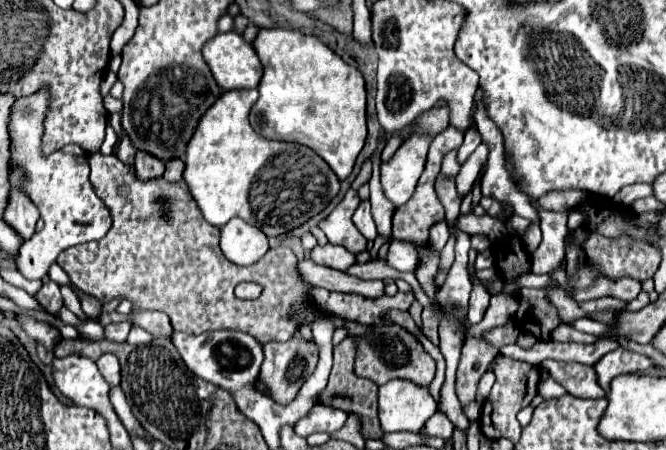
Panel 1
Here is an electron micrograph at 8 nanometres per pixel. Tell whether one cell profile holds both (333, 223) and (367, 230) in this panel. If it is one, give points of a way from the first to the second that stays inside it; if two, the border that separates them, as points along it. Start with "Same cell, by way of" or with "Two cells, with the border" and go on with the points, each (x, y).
Two cells, with the border (362, 200), (354, 212), (353, 221), (365, 242)

